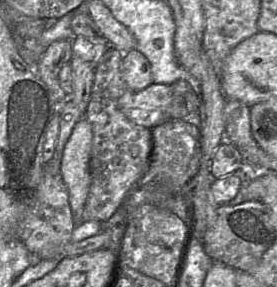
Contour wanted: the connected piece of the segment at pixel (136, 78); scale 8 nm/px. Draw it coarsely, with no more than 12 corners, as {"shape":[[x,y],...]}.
{"shape":[[136,49],[123,53],[121,72],[131,91],[152,84],[151,65]]}

